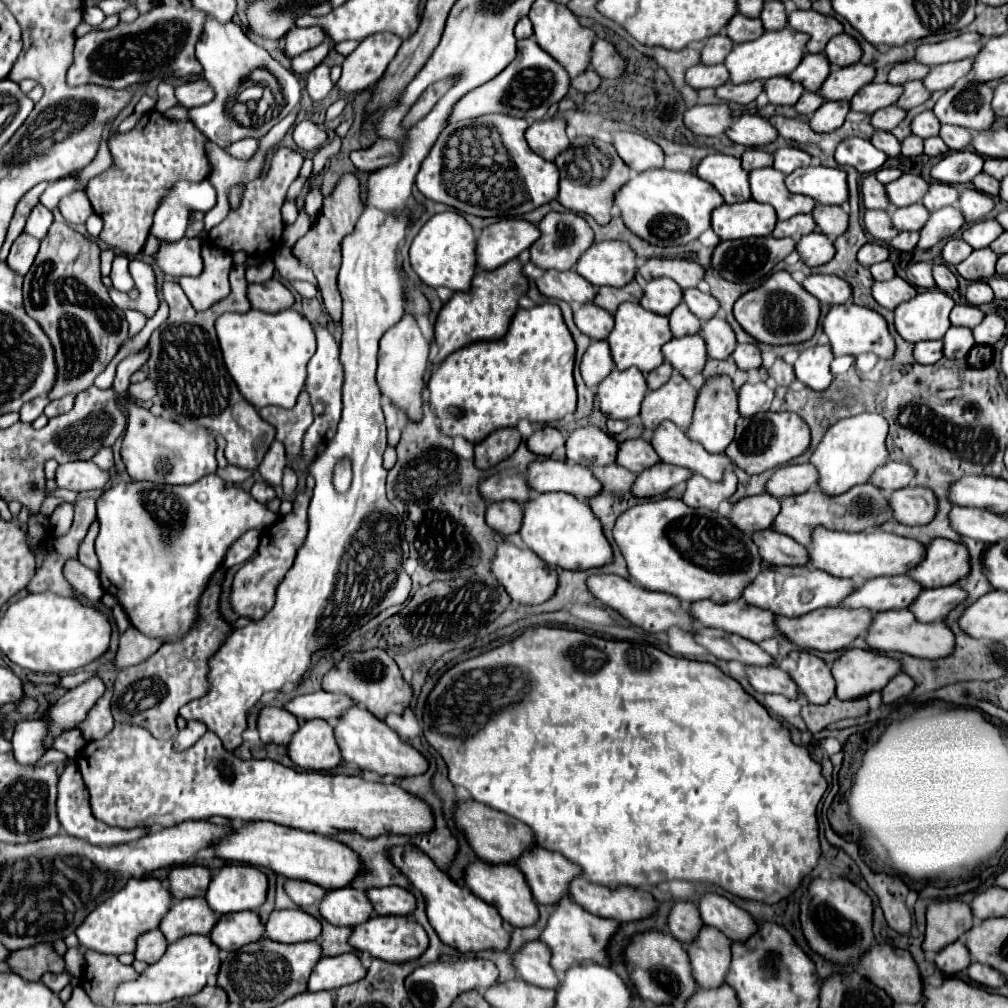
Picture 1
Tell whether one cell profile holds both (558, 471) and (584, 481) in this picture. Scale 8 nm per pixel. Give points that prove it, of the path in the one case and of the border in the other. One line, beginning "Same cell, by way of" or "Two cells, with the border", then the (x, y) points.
Same cell, by way of (571, 477)

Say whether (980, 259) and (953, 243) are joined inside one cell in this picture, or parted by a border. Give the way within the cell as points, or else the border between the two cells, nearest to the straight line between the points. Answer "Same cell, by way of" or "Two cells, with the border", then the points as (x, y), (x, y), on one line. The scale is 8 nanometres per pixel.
Two cells, with the border (953, 269), (959, 263), (962, 263), (962, 260), (965, 260), (973, 252), (973, 249)

